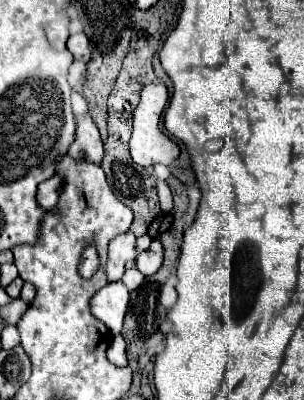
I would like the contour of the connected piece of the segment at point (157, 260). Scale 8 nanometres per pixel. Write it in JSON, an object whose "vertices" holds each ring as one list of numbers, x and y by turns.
{"vertices":[[153,239,153,243,149,245,147,251,141,251,135,259,135,267,145,275,145,277,151,277,153,273,159,271,163,263,163,247,157,239]]}

